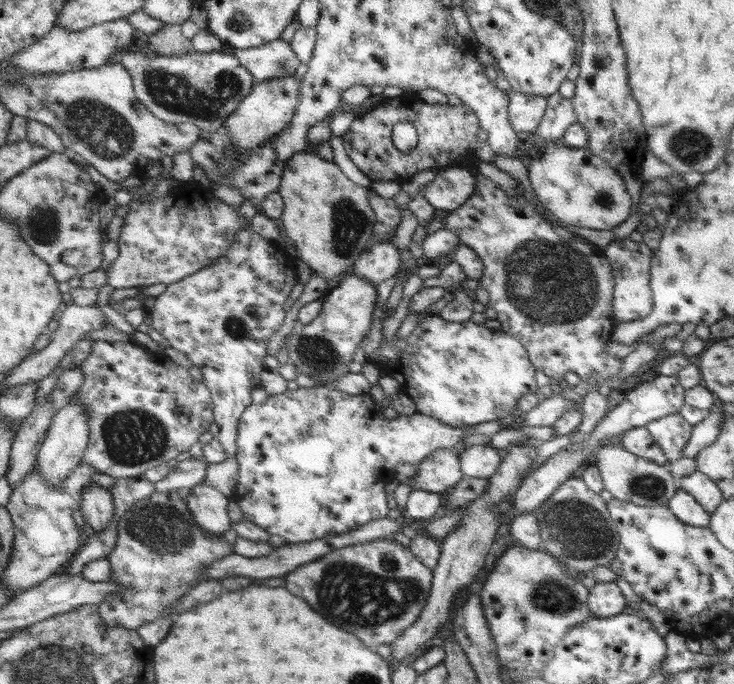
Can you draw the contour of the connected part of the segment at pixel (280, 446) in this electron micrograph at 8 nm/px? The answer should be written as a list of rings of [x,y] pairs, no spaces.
[[[315,384],[309,388],[286,390],[283,394],[269,396],[262,404],[252,404],[241,417],[239,453],[235,457],[239,464],[237,504],[245,520],[279,535],[287,545],[345,534],[375,520],[388,518],[391,511],[385,487],[390,482],[387,478],[389,470],[395,470],[401,463],[418,465],[443,448],[453,450],[453,446],[469,434],[482,434],[490,438],[501,429],[496,420],[453,428],[437,417],[419,412],[409,417],[400,413],[396,418],[385,418],[383,408],[369,393],[347,394],[332,386]]]

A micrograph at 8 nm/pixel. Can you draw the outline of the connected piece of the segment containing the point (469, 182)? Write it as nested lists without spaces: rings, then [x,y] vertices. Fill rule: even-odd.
[[[467,164],[447,168],[438,171],[435,180],[423,188],[421,193],[436,209],[452,212],[461,208],[474,193],[477,175],[477,169]]]

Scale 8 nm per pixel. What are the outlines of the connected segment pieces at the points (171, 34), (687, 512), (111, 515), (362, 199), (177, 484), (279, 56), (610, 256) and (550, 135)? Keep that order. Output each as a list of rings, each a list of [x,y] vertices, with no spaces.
[[[169,25],[156,34],[148,36],[146,44],[151,44],[153,49],[157,49],[159,54],[165,56],[183,56],[183,54],[193,54],[196,48],[187,36],[183,36],[180,25]]]
[[[677,488],[665,506],[673,516],[688,526],[708,527],[710,514],[695,502],[693,496],[689,496],[681,488]]]
[[[99,485],[87,488],[83,492],[84,502],[80,515],[96,532],[103,532],[116,518],[116,505],[110,489]]]
[[[309,149],[295,153],[285,165],[283,180],[278,184],[284,200],[282,222],[286,236],[294,241],[297,259],[305,262],[312,272],[321,273],[330,286],[337,283],[345,272],[353,270],[360,258],[375,243],[373,234],[377,224],[377,213],[369,201],[369,187],[349,179],[345,171],[334,162],[329,162]]]
[[[189,459],[177,462],[175,468],[160,482],[154,484],[155,492],[177,492],[181,489],[193,489],[206,478],[208,470],[207,460]]]
[[[282,39],[275,40],[261,47],[253,47],[248,49],[236,49],[235,56],[255,75],[257,82],[273,80],[275,78],[287,78],[287,76],[295,76],[297,66],[301,64],[299,56],[289,42]]]
[[[629,237],[609,243],[600,249],[600,255],[609,262],[613,274],[611,299],[612,316],[620,323],[643,318],[651,312],[651,288],[649,288],[649,263],[652,250],[641,242],[632,242]]]
[[[555,92],[545,97],[545,101],[544,114],[539,120],[537,128],[530,133],[539,138],[539,144],[560,141],[567,126],[576,122],[576,116],[569,99],[566,100],[558,92]]]

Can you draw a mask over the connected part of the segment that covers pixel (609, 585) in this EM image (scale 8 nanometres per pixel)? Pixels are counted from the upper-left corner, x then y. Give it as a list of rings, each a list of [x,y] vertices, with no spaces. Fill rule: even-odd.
[[[597,582],[587,594],[587,607],[593,617],[610,617],[621,613],[627,604],[614,582]]]

